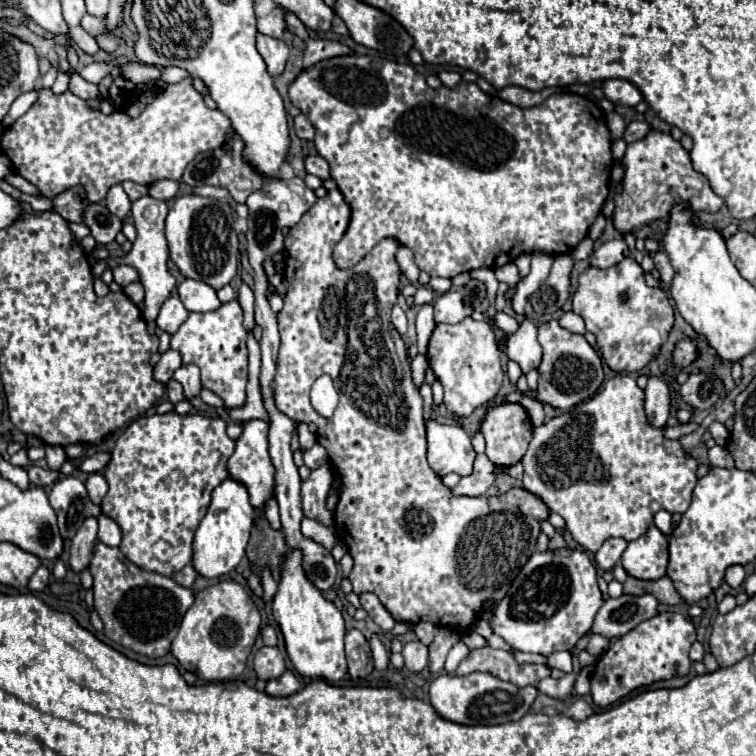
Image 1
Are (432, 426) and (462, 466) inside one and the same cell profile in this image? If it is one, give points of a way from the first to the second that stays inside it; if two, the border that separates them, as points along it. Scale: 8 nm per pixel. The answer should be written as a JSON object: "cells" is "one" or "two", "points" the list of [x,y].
{"cells":"one","points":[[456,458]]}

